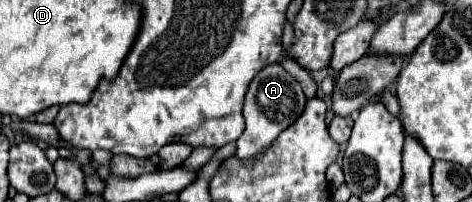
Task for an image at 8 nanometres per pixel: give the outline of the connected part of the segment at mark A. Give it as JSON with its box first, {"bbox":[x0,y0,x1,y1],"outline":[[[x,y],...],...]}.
{"bbox":[237,63,307,159],"outline":[[[271,63],[267,65],[251,83],[247,97],[245,97],[245,107],[243,107],[243,115],[247,121],[247,127],[243,131],[243,135],[237,139],[237,157],[247,159],[257,155],[261,149],[269,147],[277,135],[287,129],[289,125],[293,125],[299,115],[305,111],[305,103],[307,97],[301,89],[301,85],[281,67],[281,63]]]}

